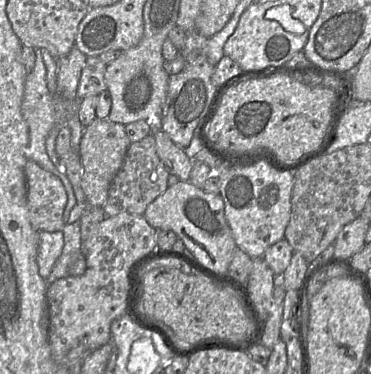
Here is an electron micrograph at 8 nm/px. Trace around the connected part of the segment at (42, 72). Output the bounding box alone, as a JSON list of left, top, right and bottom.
[21,48,77,223]

